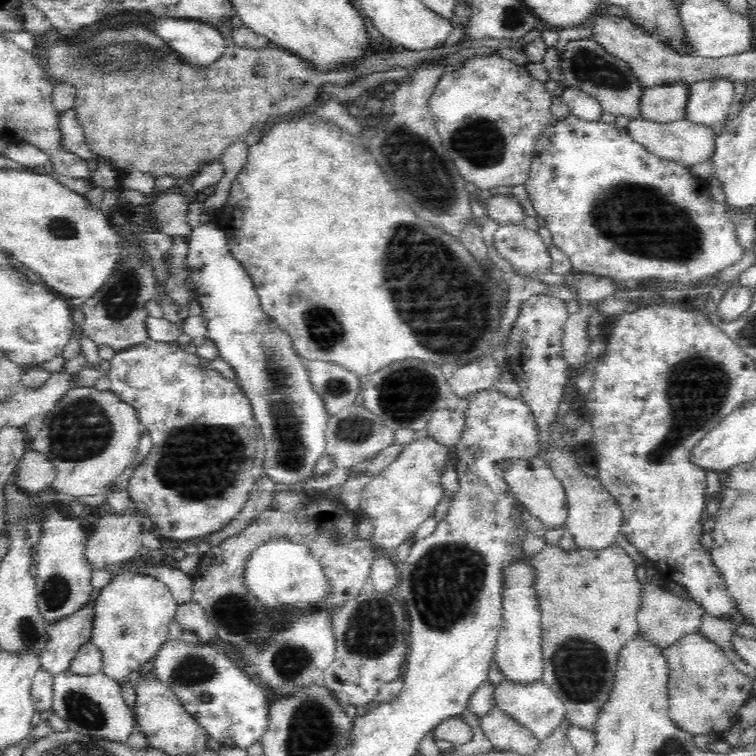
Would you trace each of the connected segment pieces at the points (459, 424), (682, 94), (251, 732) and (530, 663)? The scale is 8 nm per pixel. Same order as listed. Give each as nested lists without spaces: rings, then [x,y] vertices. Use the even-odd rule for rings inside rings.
[[[448,408],[434,410],[430,414],[426,428],[428,435],[438,441],[439,444],[453,448],[456,442],[460,440],[460,434],[464,432],[465,421],[465,412]]]
[[[679,83],[644,89],[639,100],[639,118],[658,124],[684,119],[688,91],[689,86]]]
[[[189,637],[182,642],[165,642],[156,654],[153,670],[158,679],[170,683],[186,711],[221,745],[250,748],[270,726],[267,688],[254,682],[244,668],[232,666],[222,651]]]
[[[527,557],[506,568],[504,574],[504,617],[495,644],[494,664],[506,680],[519,686],[536,684],[543,680],[544,661],[539,630],[539,608],[533,592],[533,570],[527,566]]]

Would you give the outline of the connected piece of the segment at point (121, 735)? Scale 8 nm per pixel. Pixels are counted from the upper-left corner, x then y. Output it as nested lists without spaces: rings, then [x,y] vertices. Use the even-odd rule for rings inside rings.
[[[64,669],[53,675],[51,682],[51,712],[60,716],[69,729],[83,735],[106,737],[108,740],[126,743],[134,730],[134,717],[121,693],[121,684],[102,671],[93,675],[78,675]]]

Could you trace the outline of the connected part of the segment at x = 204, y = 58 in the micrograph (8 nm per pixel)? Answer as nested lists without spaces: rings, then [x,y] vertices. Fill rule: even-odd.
[[[184,18],[164,19],[145,23],[144,28],[154,28],[154,33],[177,54],[185,66],[208,68],[226,50],[227,44],[220,30]]]

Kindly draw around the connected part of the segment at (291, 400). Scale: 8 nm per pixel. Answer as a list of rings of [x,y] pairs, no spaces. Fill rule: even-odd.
[[[210,220],[192,230],[191,235],[189,236],[188,252],[184,269],[187,270],[189,274],[195,274],[195,276],[199,278],[199,286],[201,286],[201,288],[206,288],[206,293],[192,294],[193,299],[196,300],[196,302],[200,304],[200,308],[202,308],[203,318],[206,319],[206,338],[210,339],[216,345],[220,358],[228,362],[228,364],[230,364],[230,366],[234,369],[234,374],[236,374],[237,377],[237,384],[240,388],[242,388],[246,399],[250,401],[250,405],[252,406],[252,415],[254,415],[254,421],[256,421],[259,428],[257,440],[261,445],[261,462],[264,470],[262,474],[268,475],[274,482],[281,484],[282,487],[286,487],[296,482],[305,481],[306,483],[312,480],[312,478],[314,478],[314,463],[318,460],[318,458],[320,458],[320,456],[322,456],[322,454],[325,454],[326,452],[326,439],[324,439],[324,436],[327,430],[327,423],[330,421],[331,415],[326,409],[326,404],[322,399],[322,396],[317,394],[314,386],[312,385],[306,363],[302,361],[306,358],[298,354],[298,349],[294,347],[294,339],[290,338],[290,333],[286,331],[286,328],[282,327],[282,325],[278,325],[278,321],[272,319],[272,317],[264,311],[258,293],[256,292],[256,285],[254,285],[254,281],[252,280],[250,273],[246,272],[246,269],[242,266],[242,263],[236,260],[234,255],[232,255],[226,233],[221,228],[218,228],[218,226],[216,226],[213,222],[210,222]]]

